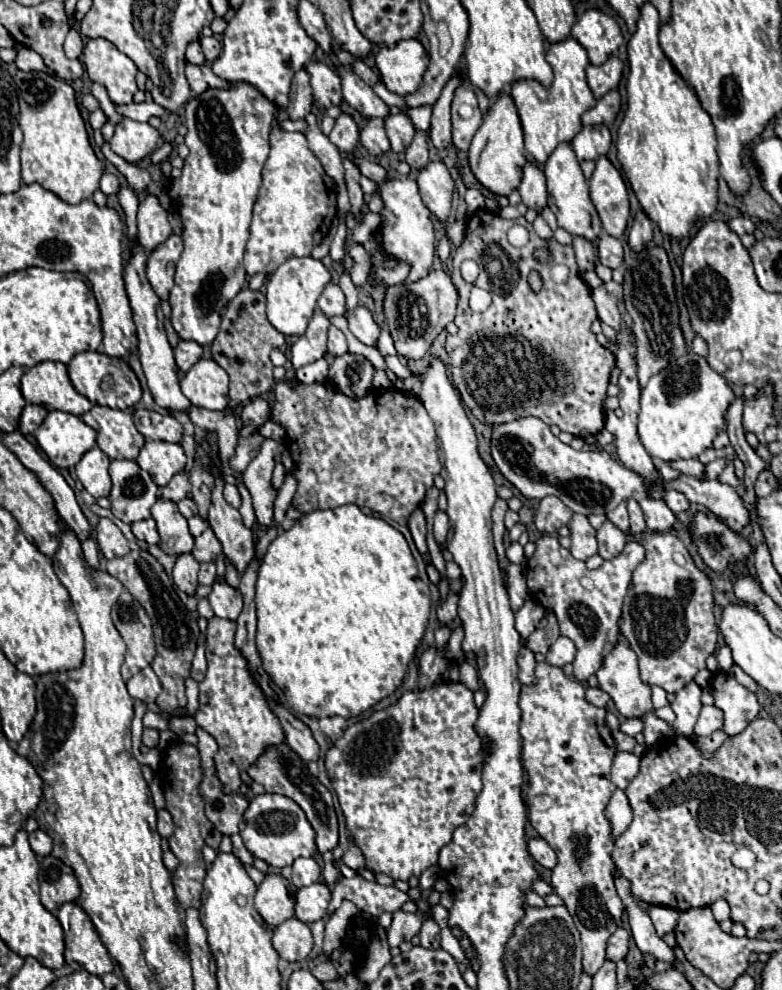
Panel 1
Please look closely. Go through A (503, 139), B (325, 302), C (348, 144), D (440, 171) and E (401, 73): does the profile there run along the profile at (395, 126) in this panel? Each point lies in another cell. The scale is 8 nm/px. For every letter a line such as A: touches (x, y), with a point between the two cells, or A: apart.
A: apart
B: apart
C: apart
D: apart
E: apart

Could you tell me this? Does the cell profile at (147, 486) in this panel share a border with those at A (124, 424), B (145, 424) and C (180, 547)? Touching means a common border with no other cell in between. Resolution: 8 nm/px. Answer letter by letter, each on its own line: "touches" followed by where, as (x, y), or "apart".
A: touches (122, 459)
B: apart
C: touches (151, 507)

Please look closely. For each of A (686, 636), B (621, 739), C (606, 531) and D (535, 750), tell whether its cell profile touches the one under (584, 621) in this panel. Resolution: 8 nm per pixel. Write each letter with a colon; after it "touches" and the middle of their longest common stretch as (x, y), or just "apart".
A: touches (629, 583)
B: apart
C: touches (618, 553)
D: touches (578, 681)

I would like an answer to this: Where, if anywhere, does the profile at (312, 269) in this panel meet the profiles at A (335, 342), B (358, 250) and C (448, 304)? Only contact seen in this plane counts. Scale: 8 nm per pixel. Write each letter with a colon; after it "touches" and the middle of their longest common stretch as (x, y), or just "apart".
A: apart
B: apart
C: apart

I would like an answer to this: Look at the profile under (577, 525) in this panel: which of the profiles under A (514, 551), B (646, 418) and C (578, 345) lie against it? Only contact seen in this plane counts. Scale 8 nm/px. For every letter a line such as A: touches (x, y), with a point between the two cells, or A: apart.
A: apart
B: apart
C: apart

